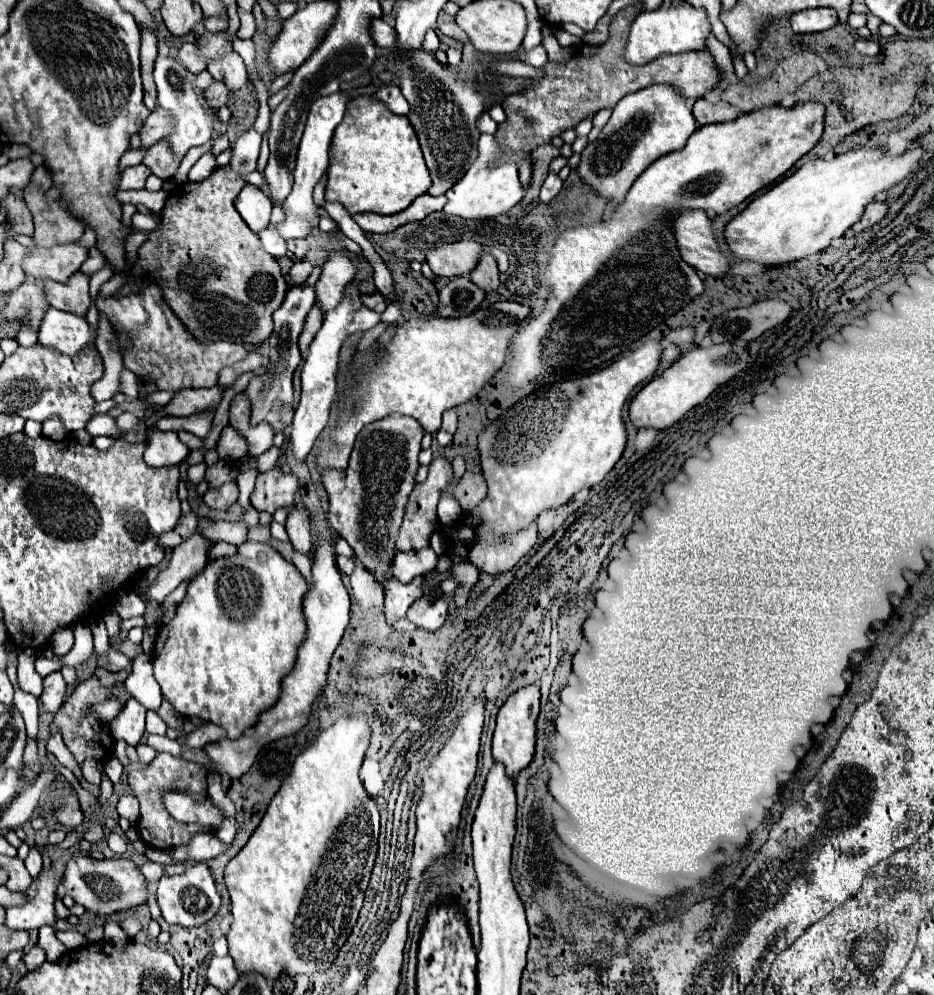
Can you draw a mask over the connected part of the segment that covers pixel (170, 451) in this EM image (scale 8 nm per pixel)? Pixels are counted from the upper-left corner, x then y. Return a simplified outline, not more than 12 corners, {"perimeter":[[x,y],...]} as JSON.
{"perimeter":[[148,429],[144,461],[180,465],[190,449],[174,431]]}

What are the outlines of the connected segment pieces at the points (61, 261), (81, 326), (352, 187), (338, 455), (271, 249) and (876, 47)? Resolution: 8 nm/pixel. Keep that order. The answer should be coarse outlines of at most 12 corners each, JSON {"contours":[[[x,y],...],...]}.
{"contours":[[[78,243],[32,249],[24,273],[66,283],[86,261]],[[50,307],[42,347],[73,356],[92,331],[84,317]],[[348,103],[326,201],[394,215],[432,179],[404,115]],[[528,305],[408,319],[340,403],[320,469],[390,413],[426,433],[504,365]],[[274,227],[258,233],[264,251],[286,255],[286,241]],[[858,39],[854,47],[864,55],[878,55],[876,39]]]}

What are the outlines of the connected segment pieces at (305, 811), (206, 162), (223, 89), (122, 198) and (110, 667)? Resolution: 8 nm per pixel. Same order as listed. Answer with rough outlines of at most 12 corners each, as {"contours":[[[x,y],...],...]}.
{"contours":[[[370,727],[296,757],[226,865],[238,973],[326,971],[358,919]],[[212,151],[190,169],[190,181],[204,181],[216,169]],[[214,81],[204,101],[218,111],[228,101],[228,87]],[[118,191],[120,203],[146,205],[150,211],[160,213],[164,209],[166,191],[150,193]],[[112,647],[106,651],[106,671],[124,671],[130,659]]]}

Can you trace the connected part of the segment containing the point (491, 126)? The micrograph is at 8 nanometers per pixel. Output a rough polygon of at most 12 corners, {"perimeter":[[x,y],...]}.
{"perimeter":[[488,111],[476,121],[480,133],[494,133],[498,125]]}

